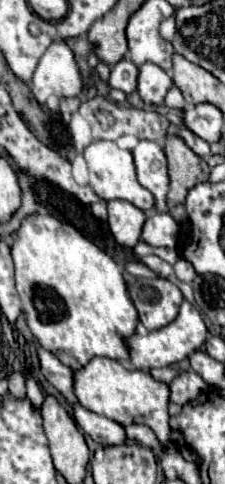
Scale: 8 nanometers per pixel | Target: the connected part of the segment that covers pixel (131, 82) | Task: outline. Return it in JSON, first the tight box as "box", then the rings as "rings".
{"box":[108,60,138,94],"rings":[[[120,60],[118,64],[112,66],[112,74],[110,74],[108,84],[112,88],[126,92],[126,94],[134,92],[138,86],[138,66],[132,64],[130,60]]]}

